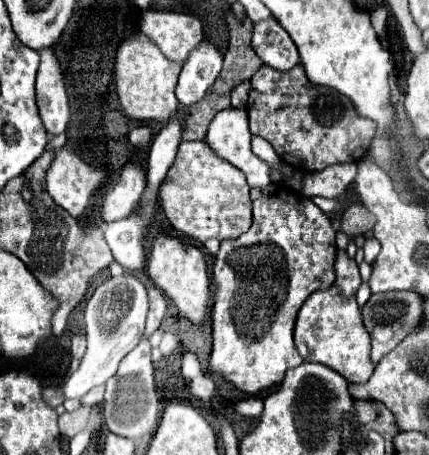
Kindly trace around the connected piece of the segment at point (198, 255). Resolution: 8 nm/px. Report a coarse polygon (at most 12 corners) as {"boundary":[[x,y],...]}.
{"boundary":[[157,237],[147,275],[193,323],[211,303],[197,247]]}

